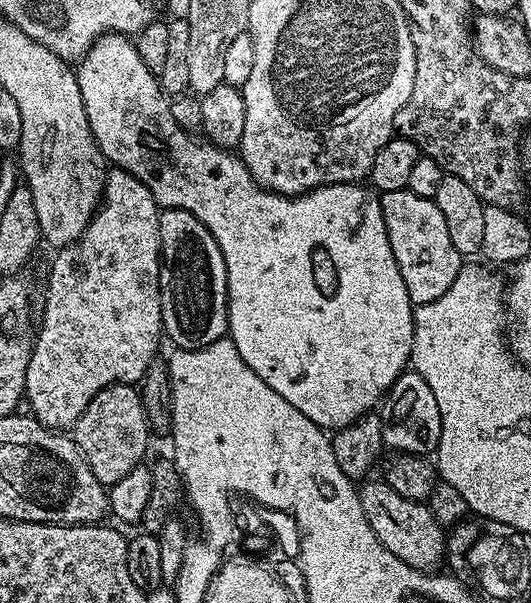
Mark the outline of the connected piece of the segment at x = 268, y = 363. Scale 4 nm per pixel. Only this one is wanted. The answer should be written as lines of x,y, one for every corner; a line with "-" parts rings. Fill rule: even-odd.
107,33
100,37
87,55
81,58
76,68
79,91
83,95
83,107
87,111
87,123
91,127
91,135
99,147
101,156
110,166
127,171
135,175
151,191
161,209
182,209
191,211
199,223
211,231
215,243
219,243
219,251
223,251
223,263
227,267
227,291
229,292
229,328
227,336
235,343
243,363
295,407
295,411
303,411
307,419
320,425
326,431
336,431
357,421
364,413
376,410
377,404
382,404
389,388
399,379
399,375
406,372
413,356
413,310
412,299
407,295
407,283
403,283
403,275
399,271
399,263
395,263
395,255
391,251
391,239
387,239
387,227
383,223
383,207
380,196
372,188
361,183
351,185
324,185
312,189
310,193
303,193
300,197
284,197
282,193
273,193
269,189
253,182
253,176
241,161
236,152
220,149
217,145
210,145
204,139
196,141
190,130
179,127
175,123
175,115
171,115
171,101
163,92
158,74
152,73
139,59
136,44
126,34

